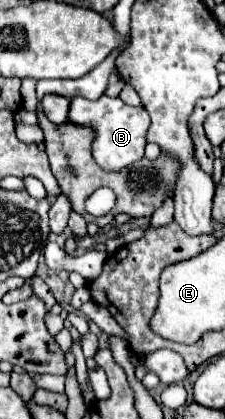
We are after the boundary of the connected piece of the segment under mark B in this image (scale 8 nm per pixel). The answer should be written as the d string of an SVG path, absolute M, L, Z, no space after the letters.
M103 95L97 101L89 101L85 97L73 97L69 109L69 121L77 125L93 127L95 139L92 143L92 155L99 167L105 171L121 171L125 165L131 165L143 159L145 149L145 133L149 129L149 113L143 107L129 107L121 99L111 99Z

